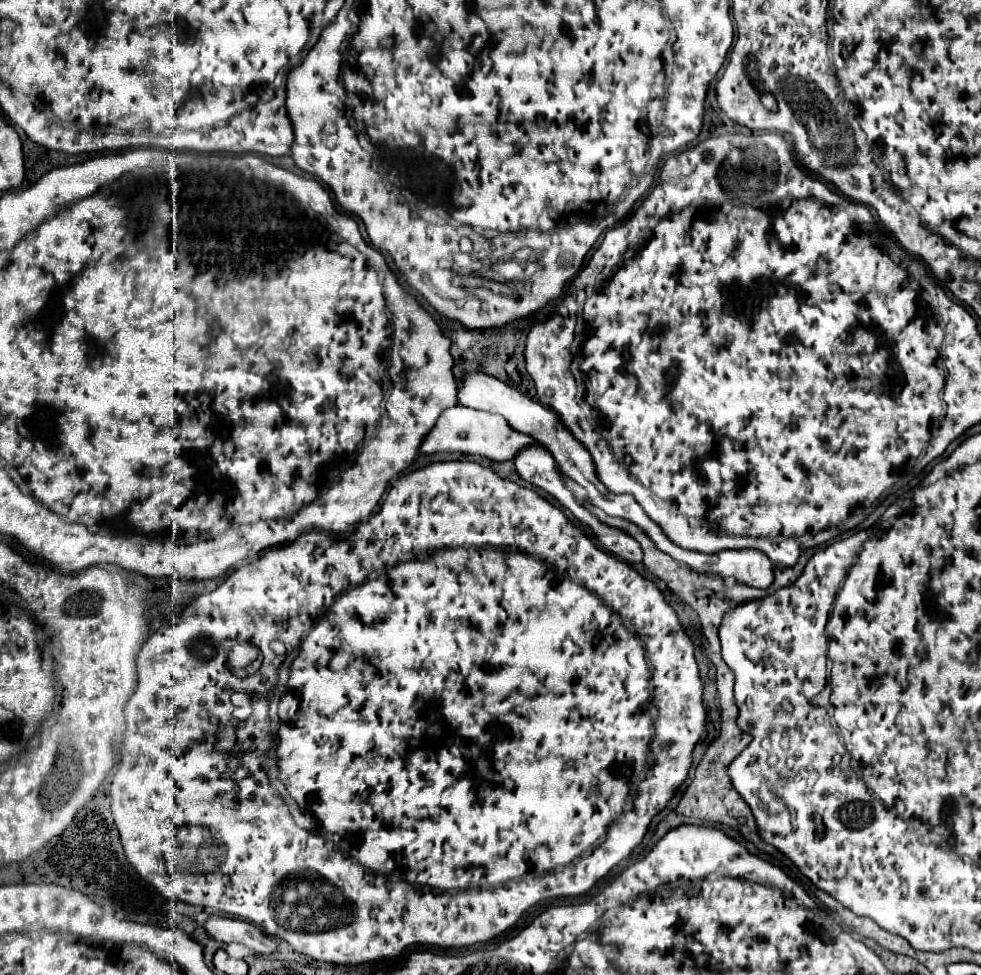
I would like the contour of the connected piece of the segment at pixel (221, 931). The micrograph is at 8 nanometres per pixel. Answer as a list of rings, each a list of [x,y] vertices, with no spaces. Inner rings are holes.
[[[209,916],[207,922],[203,924],[205,932],[209,938],[217,942],[239,942],[247,948],[251,948],[255,954],[271,954],[277,948],[277,942],[269,936],[265,936],[257,926],[251,922],[239,920],[239,918],[219,918],[219,916]]]

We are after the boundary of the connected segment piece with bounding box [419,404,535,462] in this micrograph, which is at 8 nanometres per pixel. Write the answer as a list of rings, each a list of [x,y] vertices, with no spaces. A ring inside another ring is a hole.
[[[457,404],[457,406],[447,408],[439,416],[435,428],[423,438],[423,442],[419,446],[419,454],[461,452],[461,454],[479,454],[479,456],[485,456],[489,460],[505,462],[505,460],[511,460],[519,450],[523,450],[525,446],[529,446],[533,442],[535,440],[527,438],[527,434],[519,434],[517,430],[507,426],[507,422],[503,422],[503,418]]]

